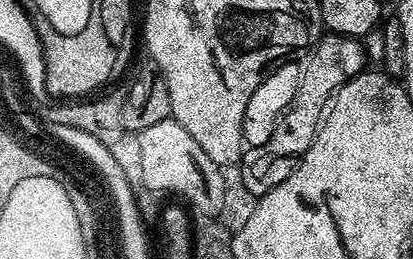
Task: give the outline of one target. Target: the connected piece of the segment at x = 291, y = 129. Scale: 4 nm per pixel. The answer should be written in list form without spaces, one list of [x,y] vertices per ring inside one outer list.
[[[324,35],[310,49],[307,58],[307,65],[304,63],[301,68],[302,76],[297,86],[296,96],[280,114],[275,129],[271,136],[267,137],[267,144],[261,148],[262,154],[302,157],[303,153],[309,150],[309,146],[319,130],[329,101],[339,91],[342,84],[352,80],[365,68],[365,53],[362,43],[353,36]]]

